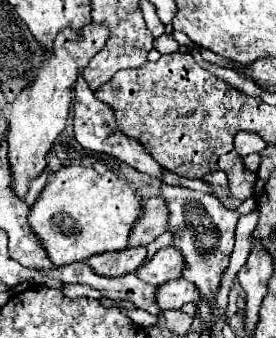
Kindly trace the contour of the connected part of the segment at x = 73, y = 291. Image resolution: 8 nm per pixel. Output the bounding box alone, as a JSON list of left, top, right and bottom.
[61,284,101,298]

